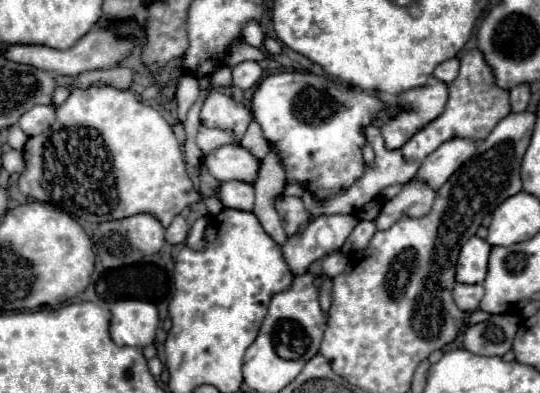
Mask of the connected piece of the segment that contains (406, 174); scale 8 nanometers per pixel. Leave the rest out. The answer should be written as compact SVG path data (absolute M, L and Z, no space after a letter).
M474 48L468 52L460 54L460 74L458 78L448 84L450 96L446 102L444 112L430 122L426 128L422 128L418 134L414 134L402 148L398 150L388 150L384 146L384 138L380 134L378 126L368 126L366 128L366 138L370 138L374 154L376 154L376 164L372 170L366 168L366 174L362 176L362 180L358 180L354 186L350 186L348 190L344 190L342 194L338 194L332 200L326 202L318 202L314 200L314 196L310 192L304 192L304 204L310 212L310 220L314 220L320 214L354 214L354 210L360 210L364 204L368 204L370 200L376 198L376 194L386 188L386 186L394 186L394 184L406 184L414 178L414 174L418 172L420 164L424 162L426 156L430 156L442 142L450 140L450 138L470 138L470 140L484 140L494 126L512 112L510 108L510 96L508 90L500 88L494 80L494 72L492 68L486 64L482 50Z

